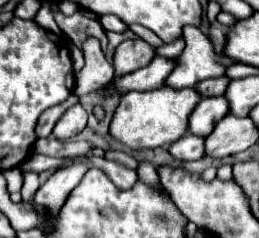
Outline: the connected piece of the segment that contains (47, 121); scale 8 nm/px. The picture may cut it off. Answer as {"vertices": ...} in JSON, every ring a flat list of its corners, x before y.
{"vertices":[[71,94,63,104,57,104,57,106,51,106,49,110,45,110,45,112,39,116,37,126,35,126,37,138,47,138,47,136,51,134,53,126,57,124,57,120,61,118,61,114,63,114,69,106,73,106,73,104,77,104,77,102,79,102,79,98,77,98,75,94]]}

